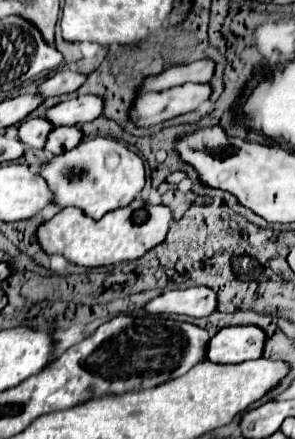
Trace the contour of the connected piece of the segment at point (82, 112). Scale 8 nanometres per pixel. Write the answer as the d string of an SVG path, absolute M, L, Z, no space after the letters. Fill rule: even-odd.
M78 96L74 100L60 102L46 110L46 120L58 126L82 126L102 112L102 100L96 96Z

